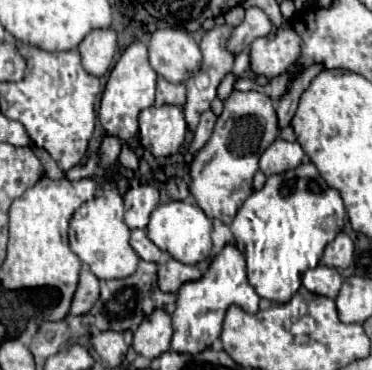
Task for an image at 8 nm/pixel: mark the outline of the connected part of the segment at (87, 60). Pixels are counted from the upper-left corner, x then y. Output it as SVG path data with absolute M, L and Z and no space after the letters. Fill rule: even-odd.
M113 28L91 30L79 44L83 68L93 76L103 76L117 52L117 32Z

